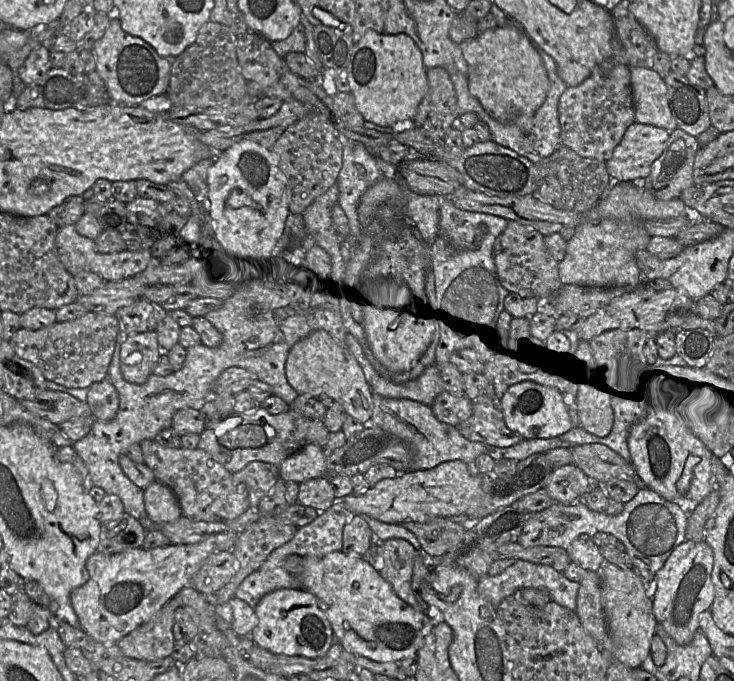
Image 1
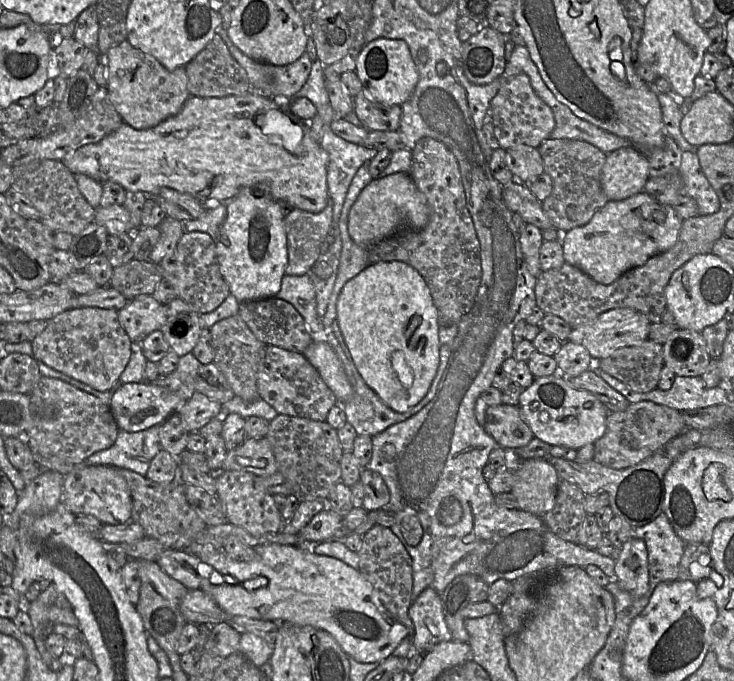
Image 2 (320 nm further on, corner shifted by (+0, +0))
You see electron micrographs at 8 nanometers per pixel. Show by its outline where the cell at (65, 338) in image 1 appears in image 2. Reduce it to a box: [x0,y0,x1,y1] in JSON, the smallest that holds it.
[31,308,131,391]

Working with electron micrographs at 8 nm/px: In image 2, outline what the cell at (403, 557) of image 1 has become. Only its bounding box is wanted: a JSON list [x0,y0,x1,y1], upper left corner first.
[408,589,453,654]

